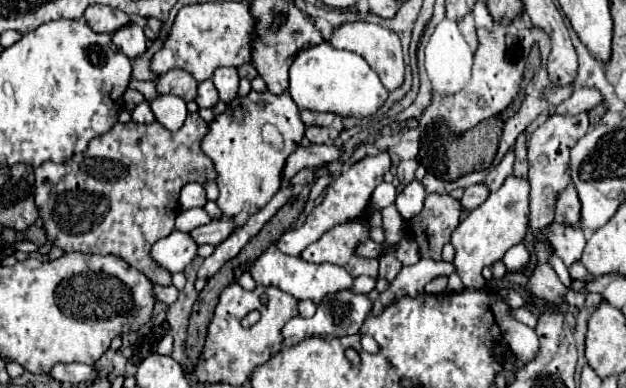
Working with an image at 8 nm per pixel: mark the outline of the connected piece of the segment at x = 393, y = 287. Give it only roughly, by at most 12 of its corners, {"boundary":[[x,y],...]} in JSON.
{"boundary":[[421,259],[403,267],[375,299],[379,315],[399,297],[417,297],[435,277],[457,269],[449,261]]}

